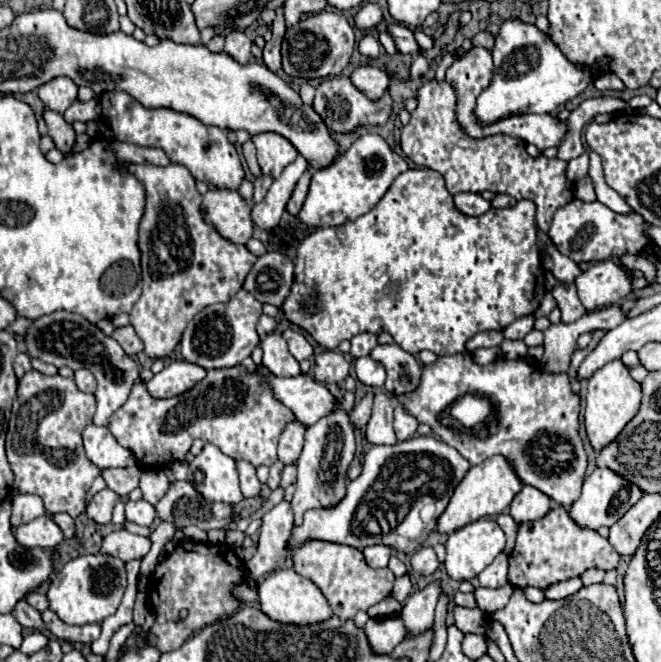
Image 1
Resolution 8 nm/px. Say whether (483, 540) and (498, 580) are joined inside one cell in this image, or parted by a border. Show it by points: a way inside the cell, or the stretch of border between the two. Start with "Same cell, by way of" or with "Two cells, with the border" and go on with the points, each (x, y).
Two cells, with the border (478, 577), (503, 552)

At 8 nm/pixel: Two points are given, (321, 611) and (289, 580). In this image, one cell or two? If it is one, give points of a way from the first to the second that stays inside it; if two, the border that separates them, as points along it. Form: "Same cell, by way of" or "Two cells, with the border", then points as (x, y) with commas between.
Same cell, by way of (300, 596)

